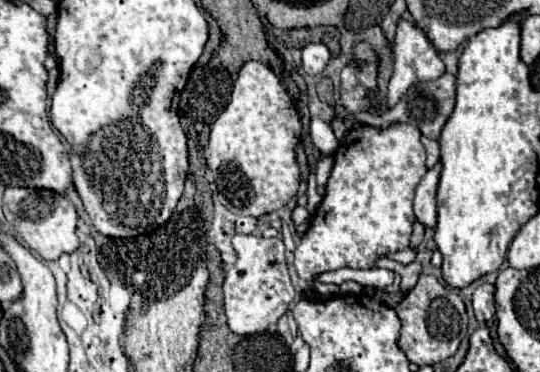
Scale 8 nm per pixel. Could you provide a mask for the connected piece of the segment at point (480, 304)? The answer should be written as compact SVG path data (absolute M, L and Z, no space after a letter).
M481 284L475 288L473 310L479 324L485 324L495 316L495 286L493 284Z

